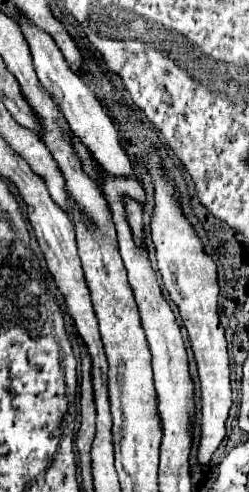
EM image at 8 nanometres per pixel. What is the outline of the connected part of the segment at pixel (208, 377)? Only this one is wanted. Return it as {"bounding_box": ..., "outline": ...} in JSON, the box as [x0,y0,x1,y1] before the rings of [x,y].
{"bounding_box":[149,151,231,465],"outline":[[[153,151],[149,157],[149,171],[155,179],[155,213],[151,221],[151,239],[157,253],[157,267],[163,277],[163,285],[169,291],[169,297],[175,301],[183,325],[189,335],[189,343],[197,361],[199,381],[201,381],[201,399],[203,399],[203,419],[201,419],[201,441],[197,449],[199,465],[207,465],[211,455],[217,451],[219,443],[225,437],[225,421],[231,409],[231,385],[229,385],[229,353],[225,329],[219,323],[217,313],[217,265],[209,255],[203,253],[201,239],[197,237],[191,223],[181,213],[181,207],[175,199],[175,189],[171,181],[163,175],[159,167],[159,157]]]}

